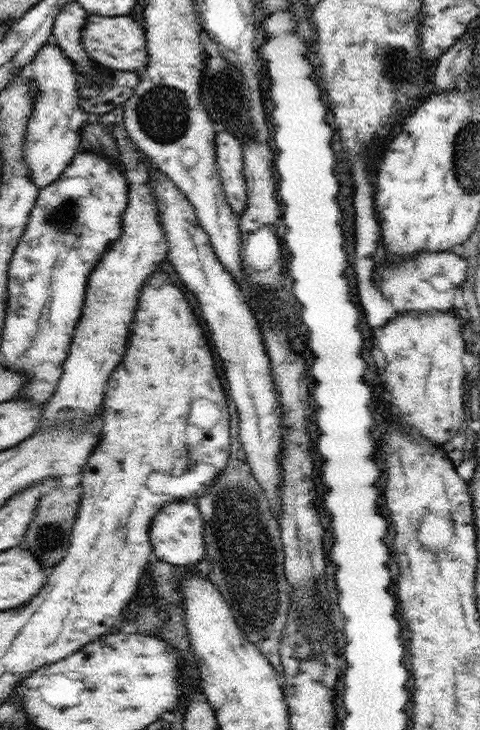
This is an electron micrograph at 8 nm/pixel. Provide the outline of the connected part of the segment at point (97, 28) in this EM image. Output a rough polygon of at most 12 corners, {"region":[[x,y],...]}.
{"region":[[130,15],[88,16],[82,45],[101,66],[148,64],[146,31]]}

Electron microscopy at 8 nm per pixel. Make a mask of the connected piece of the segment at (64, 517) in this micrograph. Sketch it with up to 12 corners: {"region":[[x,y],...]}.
{"region":[[83,491],[40,495],[24,546],[54,569],[68,552]]}

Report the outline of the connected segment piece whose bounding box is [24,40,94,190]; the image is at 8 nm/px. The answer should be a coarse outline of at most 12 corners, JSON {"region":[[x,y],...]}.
{"region":[[53,40],[27,75],[38,96],[24,161],[38,190],[80,152],[94,117],[74,63]]}

